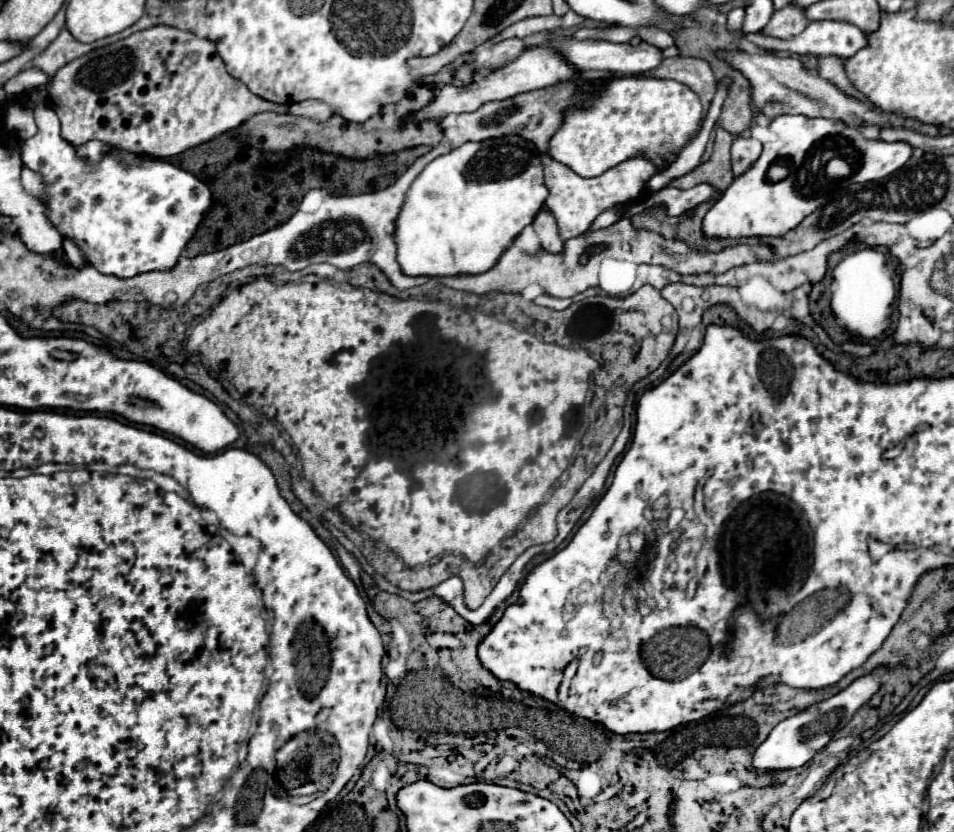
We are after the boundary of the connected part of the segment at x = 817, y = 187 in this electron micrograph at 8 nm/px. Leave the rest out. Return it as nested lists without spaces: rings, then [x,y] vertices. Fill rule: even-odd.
[[[780,115],[770,123],[770,141],[764,143],[760,159],[740,177],[734,177],[722,197],[710,207],[702,221],[702,235],[706,239],[744,239],[744,237],[782,237],[814,209],[818,209],[828,195],[826,163],[834,157],[844,159],[852,169],[852,183],[868,183],[888,177],[900,169],[914,153],[906,141],[886,143],[878,139],[864,139],[862,131],[840,121],[810,119],[804,115]],[[770,165],[786,167],[786,177],[770,181]]]

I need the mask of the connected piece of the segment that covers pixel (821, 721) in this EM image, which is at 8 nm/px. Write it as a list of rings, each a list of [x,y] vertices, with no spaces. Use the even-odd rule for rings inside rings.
[[[876,669],[874,673],[856,679],[848,689],[840,691],[838,695],[812,705],[812,709],[800,711],[798,715],[792,715],[792,717],[780,721],[770,731],[766,741],[760,743],[758,749],[754,751],[754,757],[752,757],[754,771],[758,775],[764,775],[768,771],[786,771],[786,769],[804,767],[820,749],[826,747],[830,737],[834,737],[834,733],[838,733],[852,719],[852,715],[878,691],[884,673],[886,673],[886,669]]]

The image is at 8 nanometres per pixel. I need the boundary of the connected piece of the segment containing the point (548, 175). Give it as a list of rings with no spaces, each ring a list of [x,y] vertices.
[[[642,155],[630,157],[622,163],[618,163],[616,167],[608,169],[606,173],[602,173],[598,177],[592,177],[592,179],[584,179],[584,177],[576,175],[570,167],[566,167],[558,161],[546,163],[544,165],[544,185],[548,187],[550,195],[548,195],[542,211],[550,211],[556,217],[560,239],[578,237],[592,225],[592,221],[600,213],[604,213],[608,209],[614,209],[618,205],[640,203],[640,199],[642,199],[640,195],[646,193],[648,179],[652,175],[660,173],[660,171],[664,171],[664,167],[656,165],[652,159],[642,157]]]

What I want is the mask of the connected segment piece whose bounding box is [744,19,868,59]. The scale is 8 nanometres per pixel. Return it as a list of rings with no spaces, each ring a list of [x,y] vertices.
[[[812,21],[800,35],[792,37],[792,39],[776,39],[776,37],[768,37],[762,33],[754,33],[754,35],[744,35],[744,39],[764,47],[766,51],[790,51],[790,53],[798,53],[798,55],[814,55],[814,57],[830,57],[836,55],[840,59],[850,59],[852,55],[856,55],[860,49],[864,49],[868,45],[866,35],[852,23],[848,21]]]

